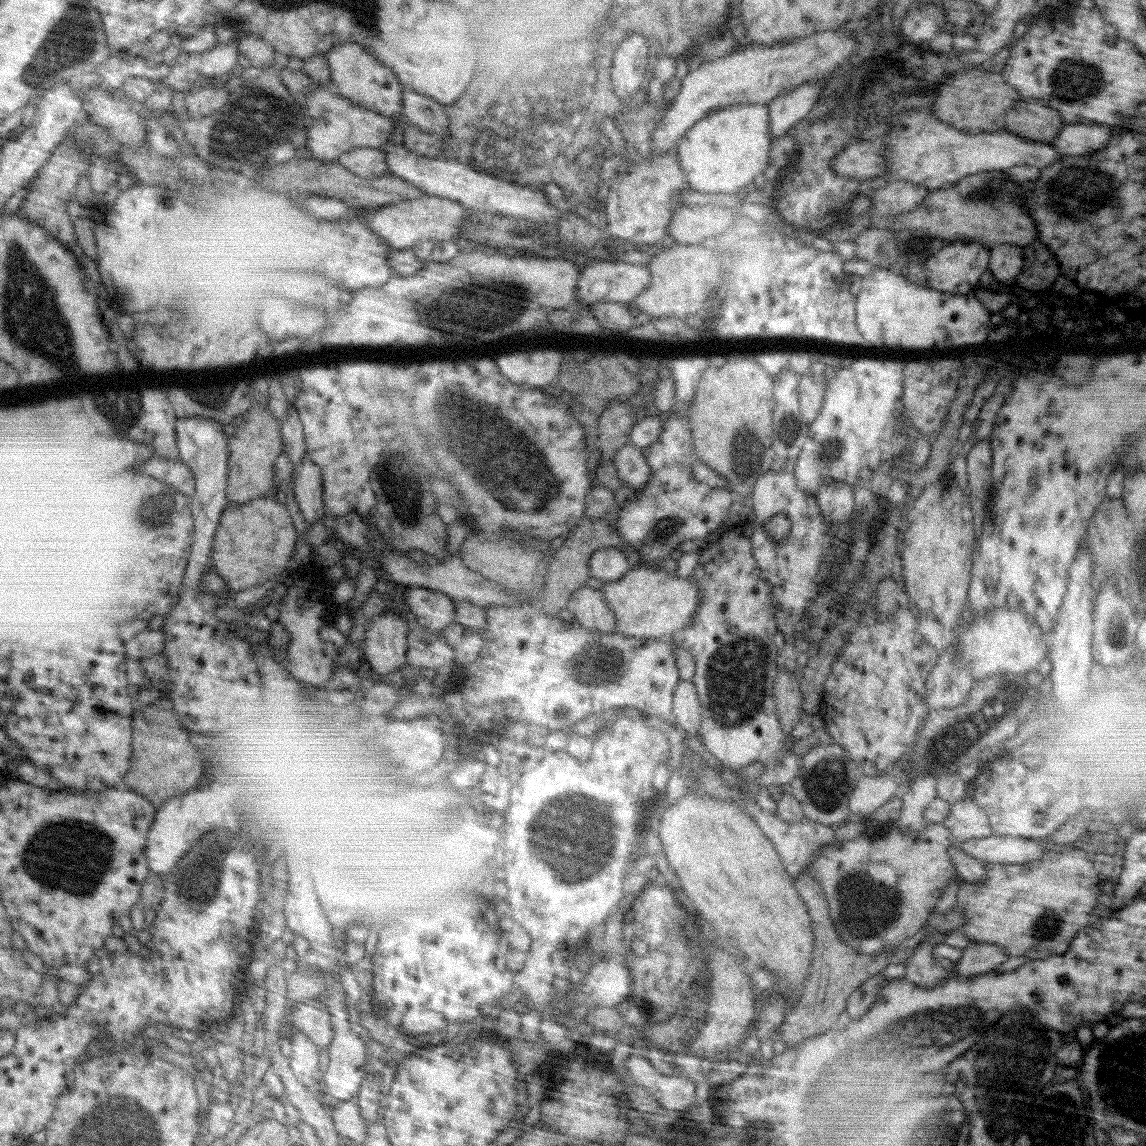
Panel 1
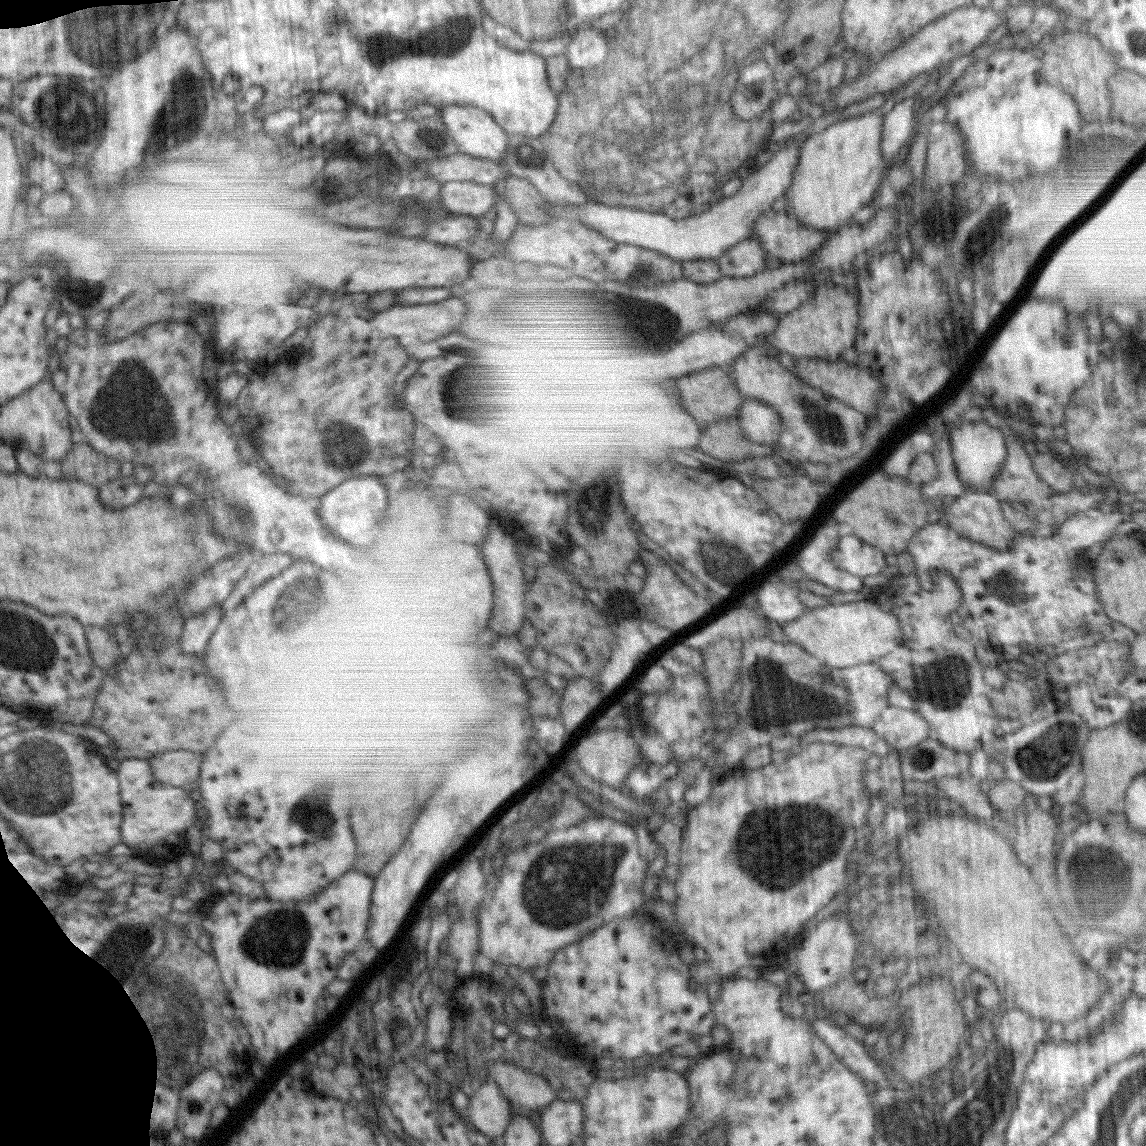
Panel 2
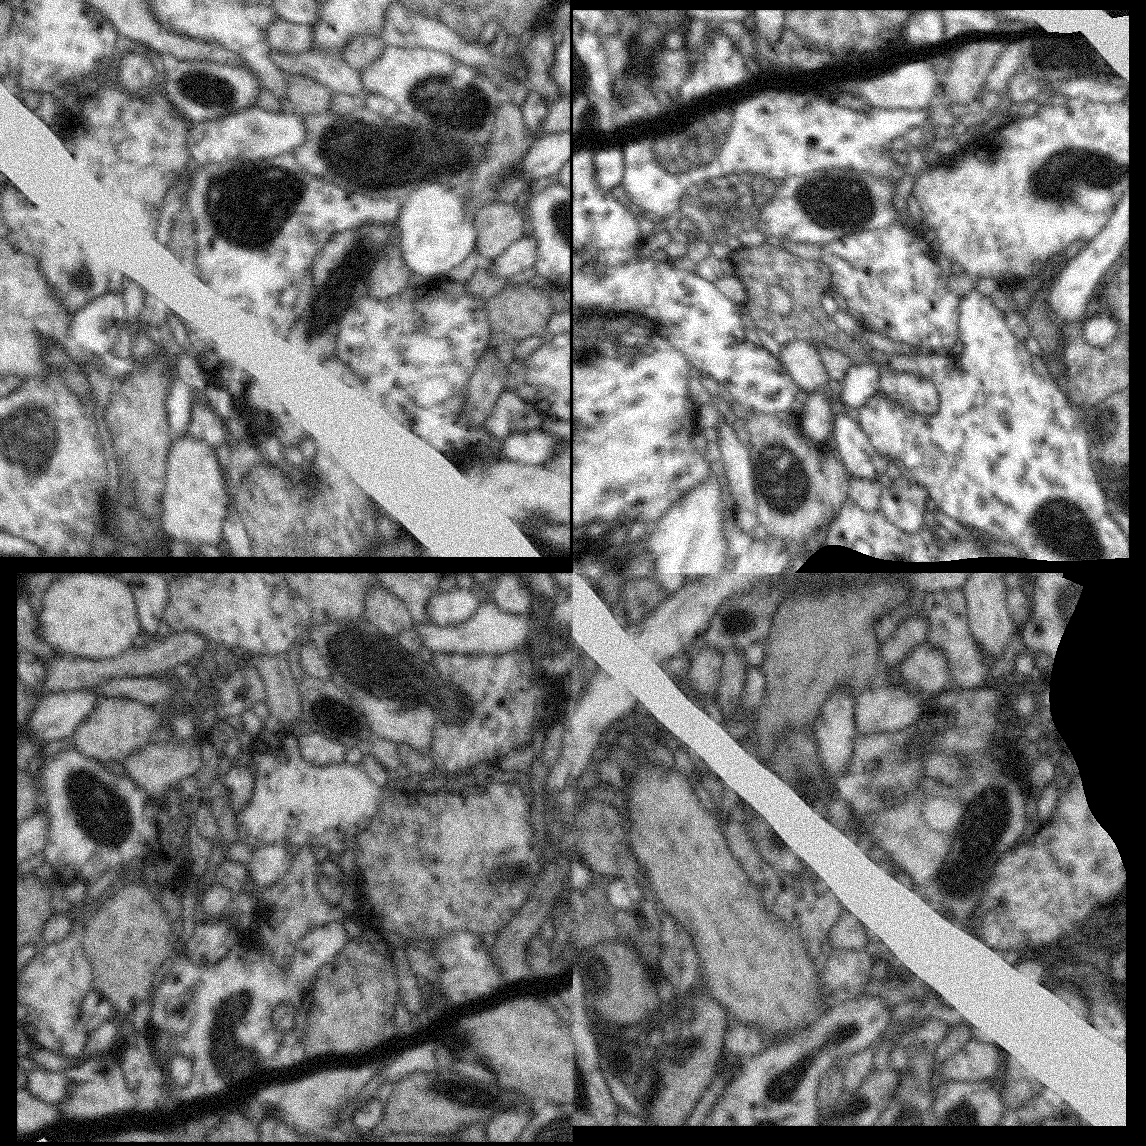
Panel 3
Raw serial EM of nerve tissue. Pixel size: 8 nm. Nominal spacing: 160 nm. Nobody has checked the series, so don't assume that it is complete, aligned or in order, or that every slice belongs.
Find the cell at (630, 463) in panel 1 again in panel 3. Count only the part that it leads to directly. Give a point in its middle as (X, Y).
(54, 984)

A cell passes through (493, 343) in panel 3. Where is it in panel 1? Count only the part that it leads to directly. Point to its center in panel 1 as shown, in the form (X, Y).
(595, 382)

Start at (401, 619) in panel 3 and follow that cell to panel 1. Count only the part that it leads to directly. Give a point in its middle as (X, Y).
(1028, 118)

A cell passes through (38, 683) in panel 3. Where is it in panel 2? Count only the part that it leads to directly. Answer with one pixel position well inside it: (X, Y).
(749, 257)

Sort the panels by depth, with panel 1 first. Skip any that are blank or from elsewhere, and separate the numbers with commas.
1, 2, 3

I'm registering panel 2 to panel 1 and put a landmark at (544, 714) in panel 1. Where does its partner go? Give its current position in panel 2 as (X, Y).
(725, 740)

